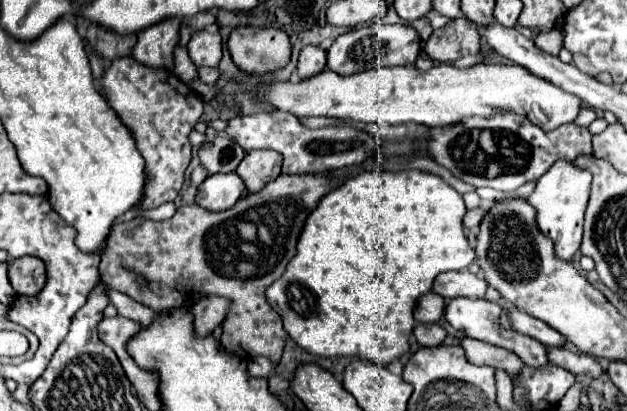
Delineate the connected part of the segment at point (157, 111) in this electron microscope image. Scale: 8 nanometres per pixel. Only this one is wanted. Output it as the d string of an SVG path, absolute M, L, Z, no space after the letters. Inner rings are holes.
M121 56L113 60L105 72L105 80L101 80L99 90L107 94L109 106L117 112L119 120L131 130L133 140L137 144L137 150L145 158L145 188L143 188L143 198L139 202L139 210L151 210L161 206L163 202L173 202L183 186L185 178L185 168L189 166L191 160L191 146L189 146L189 132L193 130L195 122L203 114L203 100L197 96L191 88L187 88L179 78L173 76L173 86L169 84L169 72L151 68L145 64L139 64L133 60L133 56Z

